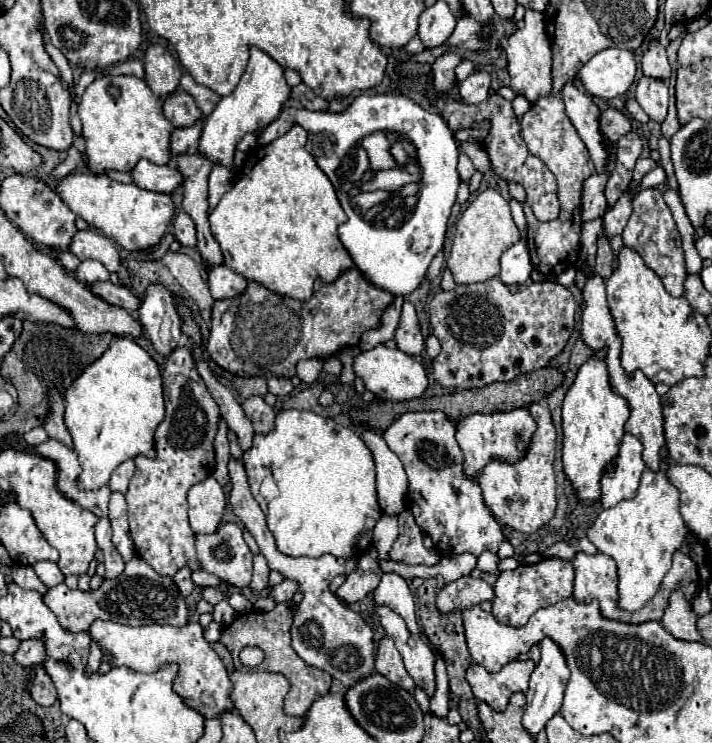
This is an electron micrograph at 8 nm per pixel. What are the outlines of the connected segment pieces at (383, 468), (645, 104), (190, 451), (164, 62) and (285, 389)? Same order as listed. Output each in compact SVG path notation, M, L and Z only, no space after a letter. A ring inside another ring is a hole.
M363 432L363 442L371 450L377 466L377 494L379 506L387 516L399 516L405 510L407 498L407 476L403 470L401 460L389 450L385 440L373 432Z
M643 76L637 82L635 100L639 102L639 106L645 110L645 114L651 120L665 122L665 118L667 118L667 102L669 102L669 92L667 92L665 82Z
M181 346L167 356L163 368L165 418L155 430L155 458L135 458L135 474L125 494L129 506L129 530L135 552L161 576L173 576L181 568L199 570L195 556L195 532L187 520L187 490L207 478L215 466L213 438L219 406L207 392L195 370L189 348Z
M149 46L145 52L145 82L155 96L167 98L179 88L181 68L173 54L161 46Z
M269 378L269 392L275 396L285 396L293 390L293 384L289 378Z

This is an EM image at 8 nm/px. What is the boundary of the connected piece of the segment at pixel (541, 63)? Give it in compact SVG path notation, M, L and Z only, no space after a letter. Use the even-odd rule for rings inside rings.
M526 9L523 18L523 28L519 28L515 34L509 36L507 44L507 70L511 74L511 90L515 94L525 96L531 102L537 102L543 96L551 94L553 78L551 78L551 66L553 66L553 52L551 44L545 32L545 15L541 12Z

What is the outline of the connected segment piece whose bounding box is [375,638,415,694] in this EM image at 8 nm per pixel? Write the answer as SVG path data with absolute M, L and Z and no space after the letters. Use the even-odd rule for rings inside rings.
M383 638L379 642L377 648L377 658L375 658L375 670L389 678L393 684L401 686L403 690L409 690L413 694L415 690L415 682L413 678L407 674L405 666L403 666L403 658L399 654L399 650L395 648L395 642L391 638Z

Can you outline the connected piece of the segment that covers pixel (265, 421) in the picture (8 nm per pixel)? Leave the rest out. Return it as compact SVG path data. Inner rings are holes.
M249 396L243 402L245 416L253 422L253 428L257 434L267 434L273 428L275 410L261 398L261 396Z

